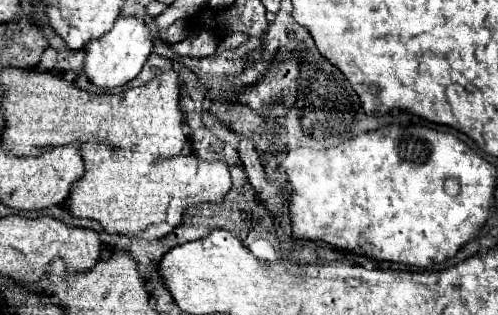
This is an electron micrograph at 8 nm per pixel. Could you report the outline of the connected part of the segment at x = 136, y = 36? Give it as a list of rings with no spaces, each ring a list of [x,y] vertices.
[[[119,17],[111,31],[107,31],[103,37],[89,41],[85,49],[85,67],[83,75],[87,81],[91,81],[99,89],[113,89],[129,83],[139,75],[143,69],[147,57],[151,55],[155,37],[151,35],[147,23],[141,17]]]

